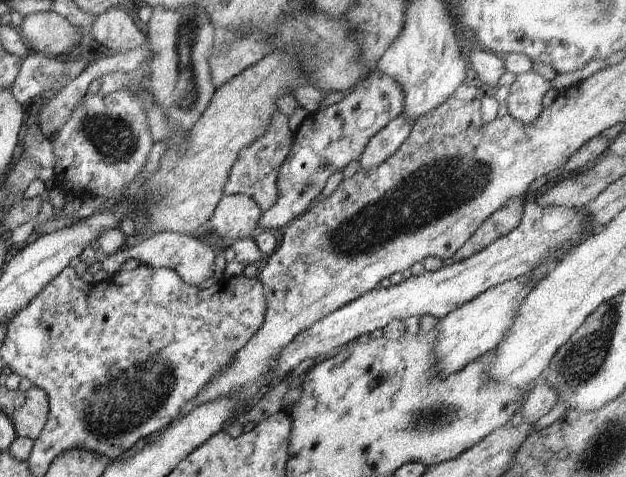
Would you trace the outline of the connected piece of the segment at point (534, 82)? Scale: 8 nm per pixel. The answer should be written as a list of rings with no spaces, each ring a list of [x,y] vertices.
[[[533,70],[516,74],[506,99],[508,114],[523,125],[532,124],[544,108],[543,96],[551,88],[551,83]]]

